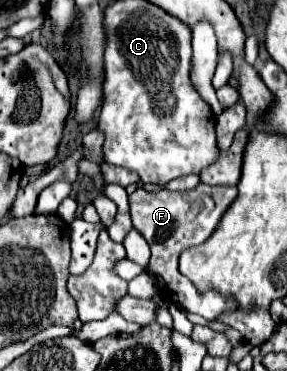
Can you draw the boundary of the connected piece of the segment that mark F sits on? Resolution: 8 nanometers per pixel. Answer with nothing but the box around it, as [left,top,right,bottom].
[131,185,237,299]

